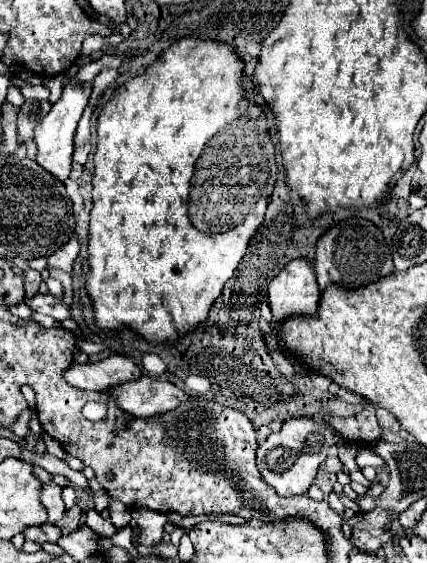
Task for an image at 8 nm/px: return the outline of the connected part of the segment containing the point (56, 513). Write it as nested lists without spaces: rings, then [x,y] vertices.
[[[42,483],[42,503],[48,511],[48,521],[58,523],[64,517],[64,501],[60,497],[62,487],[58,487],[56,483]]]

